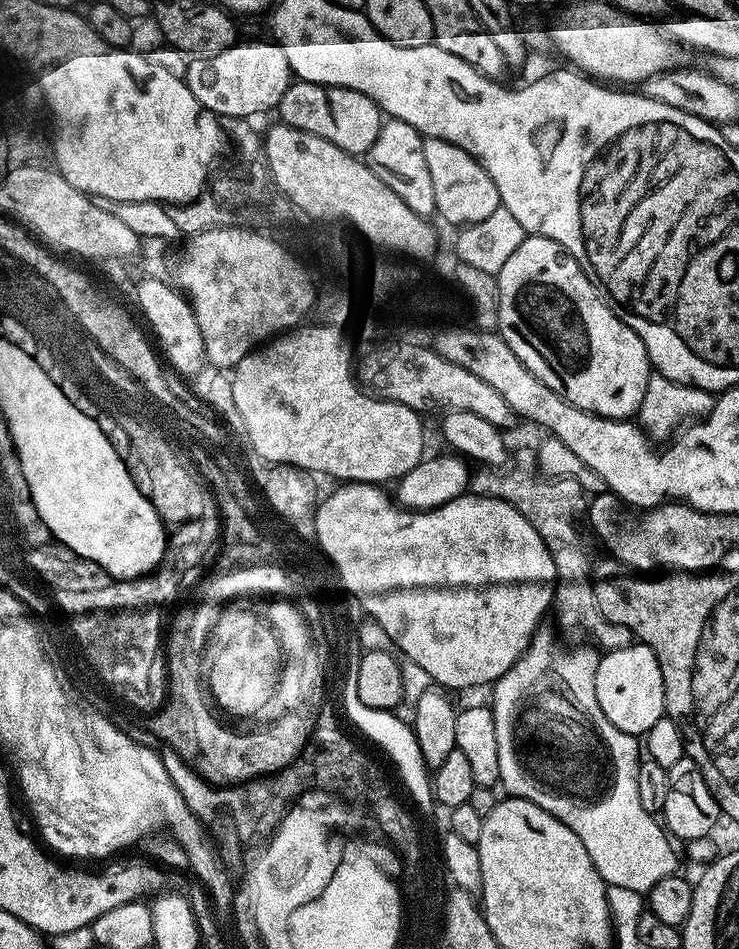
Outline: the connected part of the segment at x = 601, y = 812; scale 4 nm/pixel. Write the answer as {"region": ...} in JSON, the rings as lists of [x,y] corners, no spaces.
{"region":[[[577,647],[571,657],[564,657],[558,663],[558,680],[564,683],[563,691],[567,694],[553,690],[552,698],[526,696],[522,700],[490,700],[494,728],[498,730],[499,787],[505,788],[509,797],[542,806],[546,814],[574,830],[574,834],[578,834],[578,842],[586,846],[586,854],[590,854],[590,862],[594,862],[605,885],[647,894],[654,885],[662,882],[662,878],[677,875],[678,856],[670,848],[667,841],[669,833],[662,827],[661,821],[653,813],[642,810],[642,802],[638,798],[641,741],[618,730],[618,726],[602,714],[602,706],[598,706],[594,674],[598,670],[600,656],[597,649],[592,648]]]}

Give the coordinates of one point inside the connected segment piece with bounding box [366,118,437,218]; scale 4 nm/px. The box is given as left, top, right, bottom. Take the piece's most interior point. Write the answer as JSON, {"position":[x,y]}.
{"position":[398,157]}

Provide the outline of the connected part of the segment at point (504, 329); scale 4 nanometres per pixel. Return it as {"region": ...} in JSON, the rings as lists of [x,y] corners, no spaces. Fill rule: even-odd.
{"region":[[[525,235],[522,246],[518,246],[518,250],[514,250],[514,254],[510,254],[510,258],[506,260],[506,266],[502,266],[502,270],[496,276],[496,282],[499,292],[498,325],[500,324],[500,328],[498,327],[498,334],[510,346],[510,350],[514,350],[514,354],[518,354],[518,362],[522,362],[522,366],[526,366],[526,370],[530,370],[530,374],[534,374],[534,378],[546,382],[546,386],[550,386],[550,390],[554,390],[566,402],[587,412],[593,412],[596,416],[611,420],[627,420],[639,413],[650,375],[646,346],[642,342],[642,338],[638,338],[638,334],[634,334],[634,330],[630,330],[630,326],[626,326],[626,322],[617,318],[607,300],[601,296],[600,289],[592,285],[588,275],[580,269],[580,263],[561,244],[550,238]]]}

